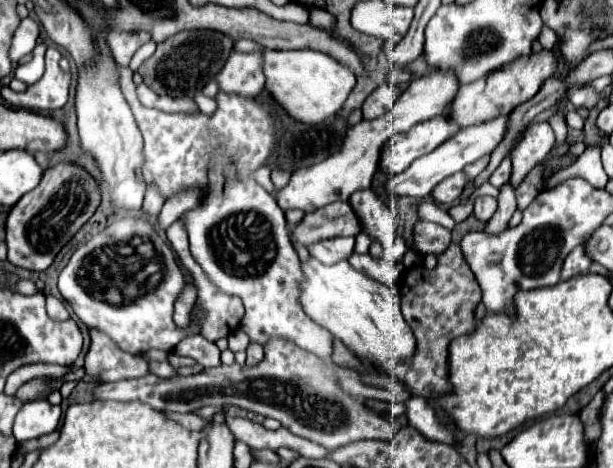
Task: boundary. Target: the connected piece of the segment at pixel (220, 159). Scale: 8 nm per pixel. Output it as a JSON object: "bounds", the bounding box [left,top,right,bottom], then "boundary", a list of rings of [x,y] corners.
{"bounds":[120,67,334,359],"boundary":[[[120,67],[120,87],[144,137],[144,179],[156,183],[164,197],[184,187],[202,189],[200,205],[180,219],[186,223],[194,259],[224,293],[242,299],[246,315],[240,329],[260,345],[280,335],[320,359],[330,359],[334,335],[318,327],[298,305],[302,269],[290,241],[284,211],[252,179],[252,171],[266,165],[274,149],[274,121],[268,109],[254,99],[228,93],[216,95],[218,111],[214,115],[180,115],[148,109],[136,97],[136,85],[128,67]]]}

